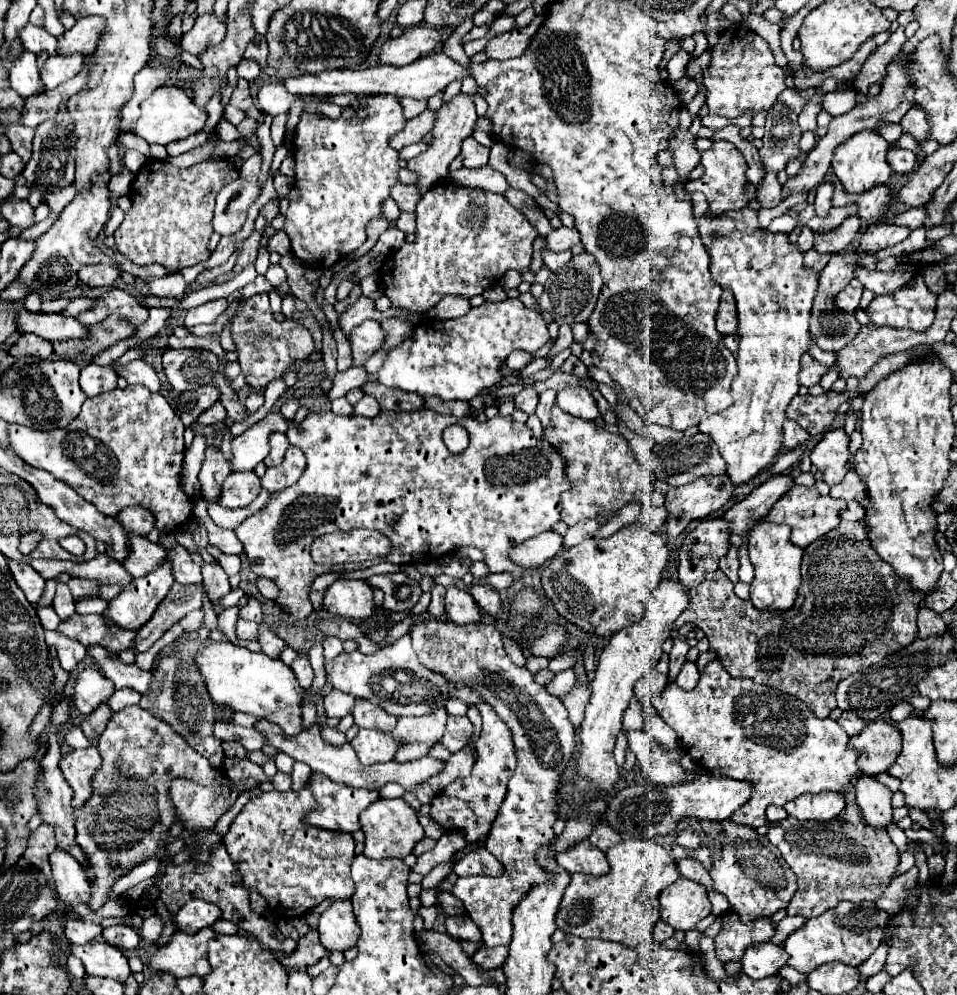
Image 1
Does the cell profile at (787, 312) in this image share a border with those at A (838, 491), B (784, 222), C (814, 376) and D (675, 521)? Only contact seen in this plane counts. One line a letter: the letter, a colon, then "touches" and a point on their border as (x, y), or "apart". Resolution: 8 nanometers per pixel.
A: apart
B: touches (777, 231)
C: touches (797, 378)
D: touches (729, 479)

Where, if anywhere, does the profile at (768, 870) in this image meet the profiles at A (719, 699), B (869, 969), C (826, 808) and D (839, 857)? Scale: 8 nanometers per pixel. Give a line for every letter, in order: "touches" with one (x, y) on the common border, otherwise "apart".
A: touches (740, 824)
B: apart
C: apart
D: touches (787, 866)

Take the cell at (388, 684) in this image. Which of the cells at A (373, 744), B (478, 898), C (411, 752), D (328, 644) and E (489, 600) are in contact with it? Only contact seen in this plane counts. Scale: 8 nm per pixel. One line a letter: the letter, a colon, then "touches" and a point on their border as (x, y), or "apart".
A: apart
B: touches (418, 658)
C: apart
D: touches (335, 657)
E: apart

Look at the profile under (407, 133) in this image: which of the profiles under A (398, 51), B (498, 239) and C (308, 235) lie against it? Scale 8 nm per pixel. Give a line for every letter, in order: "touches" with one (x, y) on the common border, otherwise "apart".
A: apart
B: apart
C: touches (392, 136)

